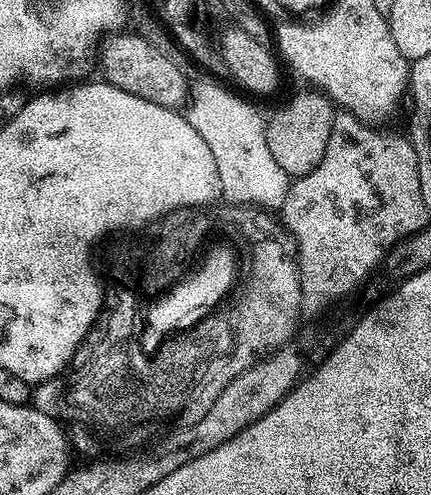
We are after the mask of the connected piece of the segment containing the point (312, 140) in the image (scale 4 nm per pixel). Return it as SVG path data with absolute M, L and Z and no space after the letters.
M307 89L296 95L285 107L280 107L267 120L264 132L266 145L270 145L270 153L274 161L290 177L299 177L310 173L322 161L322 153L326 153L326 144L330 142L330 125L334 125L337 112L327 95L316 89Z

